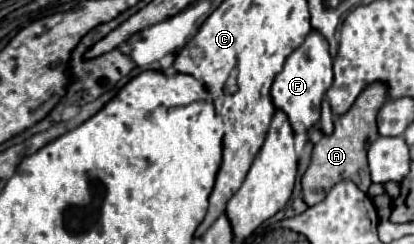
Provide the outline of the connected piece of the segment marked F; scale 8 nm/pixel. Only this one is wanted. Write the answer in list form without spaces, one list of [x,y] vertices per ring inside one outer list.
[[[310,32],[302,46],[298,46],[286,60],[284,70],[276,76],[270,98],[276,110],[282,110],[294,130],[294,134],[302,134],[316,126],[320,120],[320,104],[326,90],[332,86],[332,56],[328,52],[328,42],[318,34]]]

